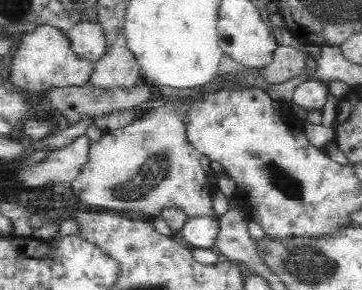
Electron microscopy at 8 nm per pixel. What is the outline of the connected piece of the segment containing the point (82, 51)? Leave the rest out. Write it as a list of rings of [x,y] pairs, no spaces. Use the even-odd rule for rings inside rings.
[[[78,18],[77,23],[73,23],[63,32],[71,51],[76,53],[79,59],[96,62],[103,55],[105,40],[99,23],[82,21]]]

